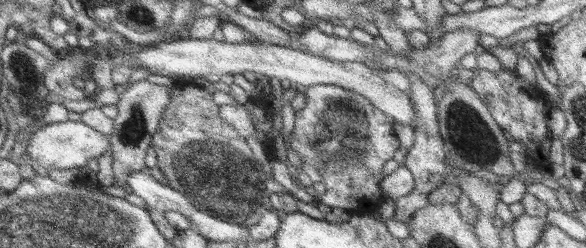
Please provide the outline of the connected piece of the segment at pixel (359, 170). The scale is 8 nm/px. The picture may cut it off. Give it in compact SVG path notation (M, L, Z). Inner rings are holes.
M313 85L306 92L306 103L303 109L296 111L295 127L291 133L291 146L299 155L303 163L318 165L322 171L321 194L318 202L330 208L341 208L348 213L370 216L384 199L379 190L379 183L385 177L382 173L383 165L394 159L394 153L400 148L393 130L393 118L379 111L362 95L336 85ZM320 145L324 150L317 154L312 147Z

